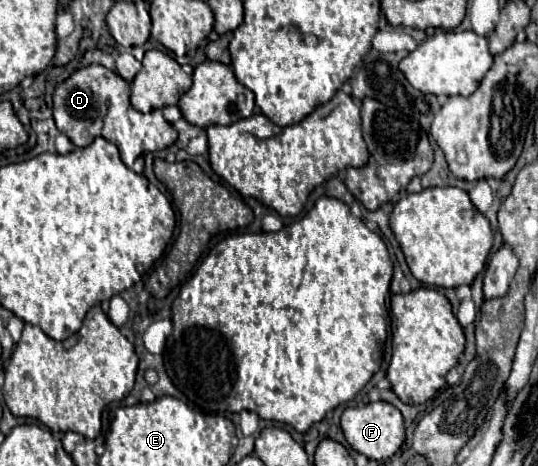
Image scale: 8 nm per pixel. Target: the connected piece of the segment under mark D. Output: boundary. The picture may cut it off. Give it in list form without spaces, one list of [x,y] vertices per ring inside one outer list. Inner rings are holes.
[[[98,64],[75,71],[67,81],[55,87],[53,117],[55,117],[57,129],[65,133],[77,147],[87,147],[89,143],[93,143],[95,135],[102,135],[115,143],[127,167],[131,167],[140,155],[167,149],[177,141],[177,131],[173,129],[171,123],[163,119],[161,109],[151,111],[147,115],[135,111],[130,104],[130,84],[123,81],[117,73]],[[99,121],[101,121],[101,127],[97,127]]]

